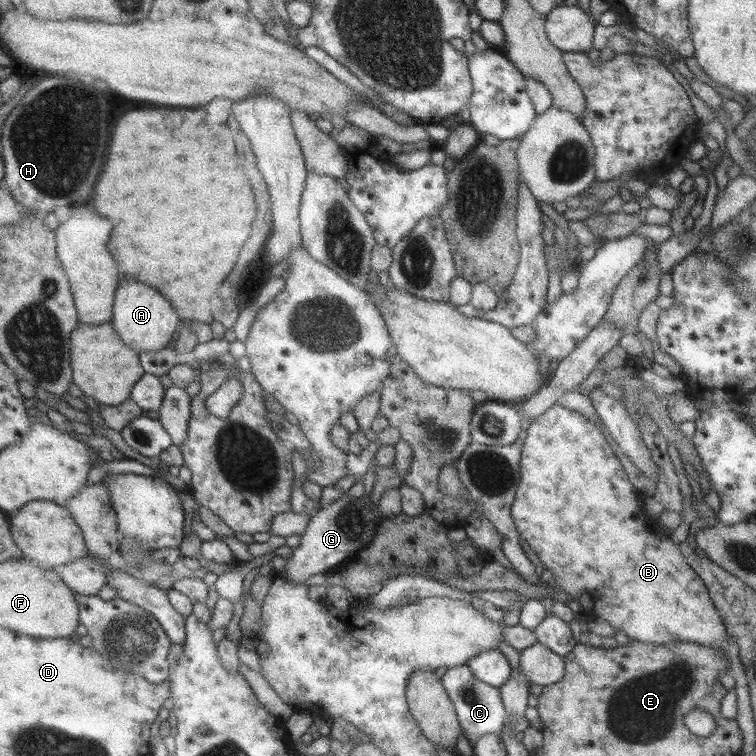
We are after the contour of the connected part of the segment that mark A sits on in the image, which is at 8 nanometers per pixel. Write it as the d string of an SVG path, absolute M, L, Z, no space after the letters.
M120 278L120 284L114 294L112 318L109 323L115 329L119 340L137 354L165 348L171 334L179 328L181 320L164 299L159 292L151 290L151 286Z

